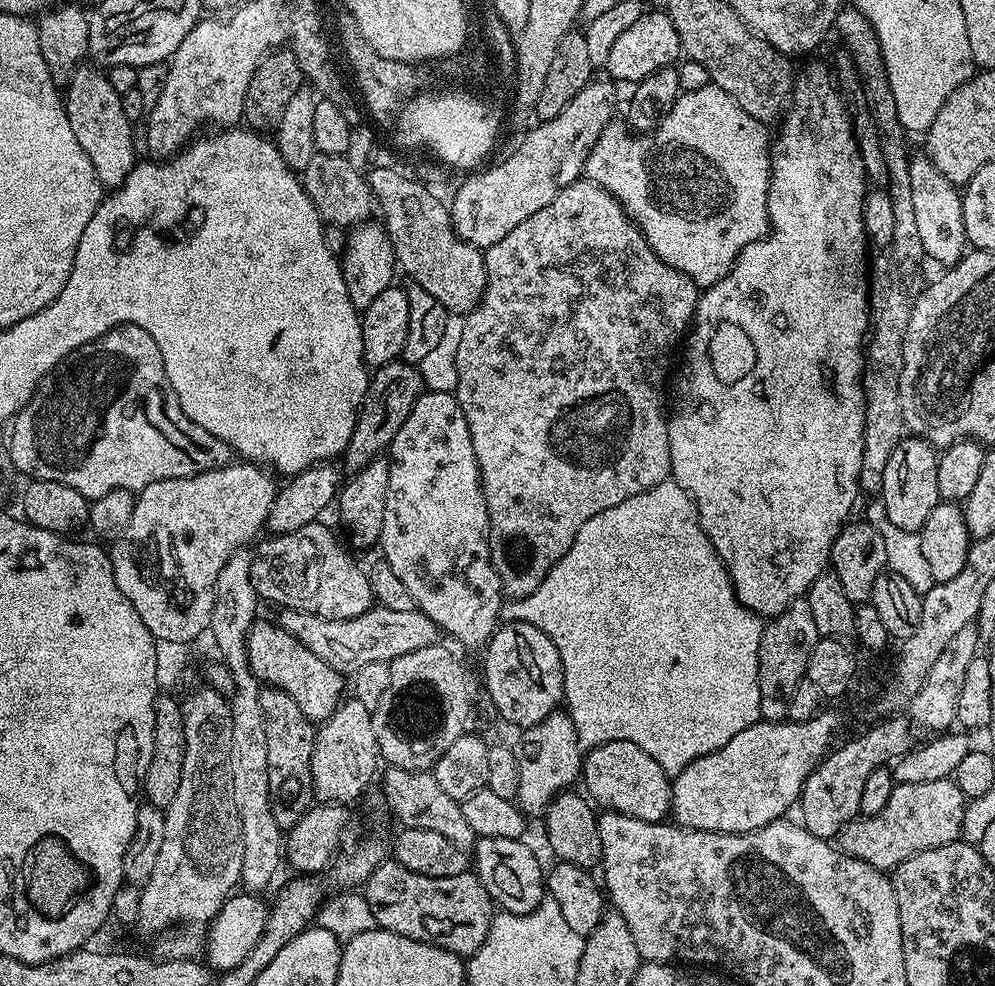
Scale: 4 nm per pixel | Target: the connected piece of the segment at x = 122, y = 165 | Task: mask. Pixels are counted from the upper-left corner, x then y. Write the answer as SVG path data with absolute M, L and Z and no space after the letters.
M81 66L68 77L63 93L64 109L78 138L78 146L86 150L86 158L94 166L96 176L105 189L115 190L125 183L136 164L136 144L132 141L133 121L126 118L118 90L110 86L107 75L99 67Z

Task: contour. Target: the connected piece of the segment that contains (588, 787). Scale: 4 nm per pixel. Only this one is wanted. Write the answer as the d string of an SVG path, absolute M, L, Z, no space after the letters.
M619 740L587 749L582 760L583 784L587 799L609 812L659 824L667 821L672 811L672 785L668 773L642 750L642 746L634 746L634 742Z

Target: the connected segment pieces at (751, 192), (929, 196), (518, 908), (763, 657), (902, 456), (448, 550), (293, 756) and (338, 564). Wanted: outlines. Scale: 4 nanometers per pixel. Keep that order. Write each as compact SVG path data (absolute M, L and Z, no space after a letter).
M709 82L702 86L702 90L693 92L681 92L680 97L672 103L672 108L660 120L659 124L651 132L643 134L629 134L627 131L619 132L616 126L609 126L601 132L596 140L596 145L590 150L588 160L584 163L583 175L592 183L605 188L611 196L617 200L624 208L624 213L631 218L633 224L640 229L640 233L646 238L646 242L674 270L686 274L701 289L706 289L712 284L717 284L722 277L732 268L732 263L736 260L738 254L750 242L762 240L769 235L770 225L768 223L768 179L772 173L772 157L770 155L770 136L767 136L765 125L759 120L750 118L726 90L722 90Z
M926 154L913 155L909 159L910 191L914 202L914 215L918 235L922 238L925 257L937 260L943 266L956 264L969 247L964 225L964 201L957 185L951 184L930 162Z
M479 837L474 845L474 872L503 911L521 916L546 899L546 872L523 839Z
M807 598L790 602L786 610L782 610L765 623L758 650L760 715L763 719L780 722L787 717L788 699L792 697L792 691L796 689L798 682L807 677L810 650L814 650L821 638L818 626L814 626Z
M909 435L901 440L894 454L890 454L890 462L886 462L878 496L884 502L886 518L890 518L894 526L907 532L919 533L930 515L930 510L934 510L934 506L941 503L938 494L937 449L919 436Z
M421 391L420 397L414 402L414 410L410 410L410 418L402 422L402 430L394 434L394 442L386 449L386 459L390 470L390 487L386 489L386 514L382 514L382 530L378 541L383 559L402 578L406 590L414 598L416 608L424 612L436 623L441 633L453 636L464 648L483 649L492 639L492 633L498 627L500 620L500 605L502 603L502 585L500 576L492 565L492 555L488 549L488 507L484 491L480 485L480 471L474 458L474 448L470 442L470 430L466 426L466 414L462 414L462 406L456 401L455 395L450 392Z
M275 686L263 687L259 698L266 733L268 771L273 773L270 778L270 802L274 810L274 822L278 822L281 830L287 830L295 826L302 818L302 814L306 814L314 803L312 795L312 751L316 741L316 728L299 709L294 698L286 694L283 689Z
M324 522L307 524L302 530L273 535L268 539L272 540L261 539L255 545L250 562L250 582L261 601L277 600L281 609L309 612L327 620L358 618L358 614L373 608L367 571L359 568L336 545Z

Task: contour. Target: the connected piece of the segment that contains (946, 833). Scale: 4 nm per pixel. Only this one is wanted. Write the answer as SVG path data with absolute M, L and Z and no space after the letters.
M955 779L917 784L897 784L890 802L873 816L860 816L849 822L838 837L838 847L847 856L858 858L881 870L891 870L903 860L934 846L946 846L961 839L964 830L966 798Z

